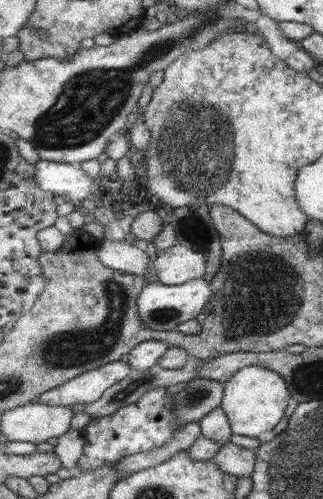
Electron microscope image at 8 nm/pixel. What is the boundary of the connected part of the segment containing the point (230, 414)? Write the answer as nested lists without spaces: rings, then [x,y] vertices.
[[[246,366],[223,384],[222,404],[232,434],[249,438],[258,438],[261,432],[272,431],[285,416],[285,408],[292,398],[288,390],[287,380],[276,371],[267,370],[263,366]]]

